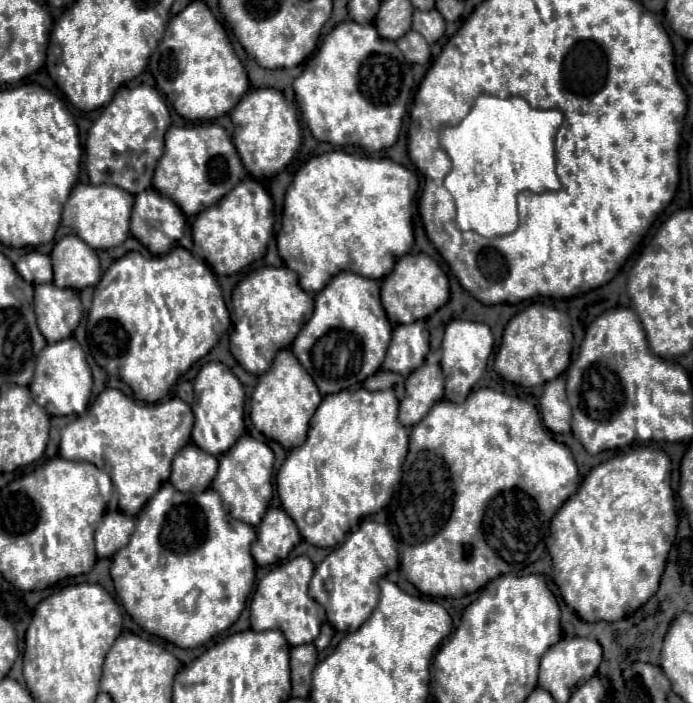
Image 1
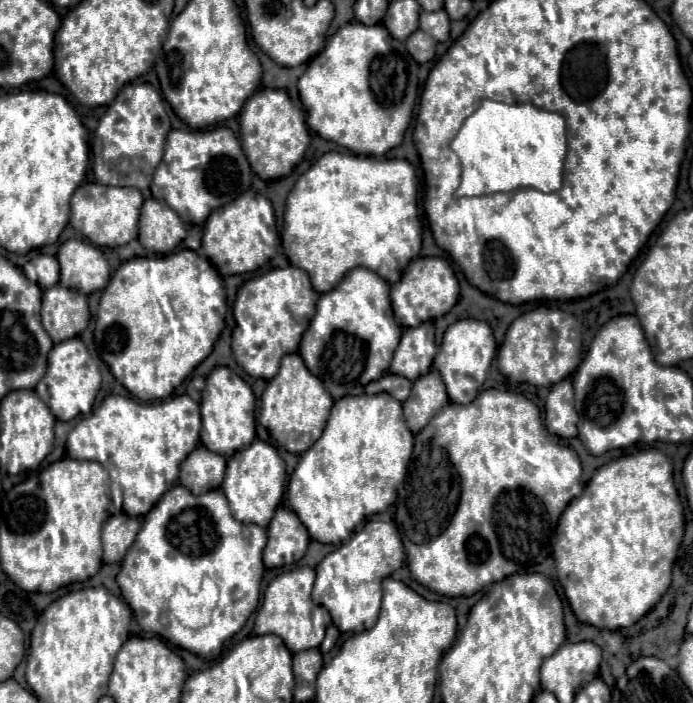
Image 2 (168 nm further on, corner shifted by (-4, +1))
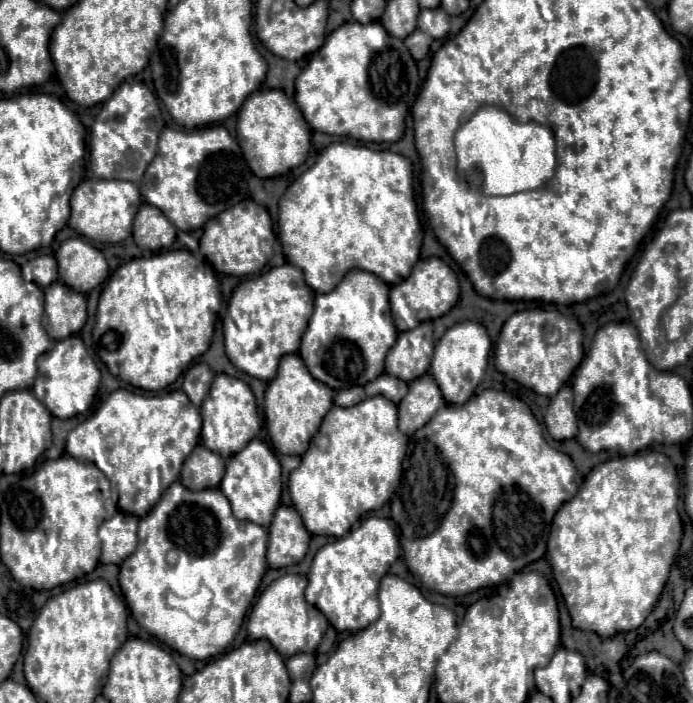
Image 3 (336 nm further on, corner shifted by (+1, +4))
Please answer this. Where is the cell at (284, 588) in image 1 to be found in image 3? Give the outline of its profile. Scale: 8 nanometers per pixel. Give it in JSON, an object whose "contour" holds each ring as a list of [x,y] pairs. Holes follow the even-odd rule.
{"contour":[[[283,575],[275,579],[257,599],[247,619],[249,639],[267,639],[275,651],[287,659],[297,653],[315,653],[329,626],[325,616],[319,611],[309,611],[305,603],[303,591],[307,587],[307,579],[301,575]],[[309,621],[313,622],[310,625]],[[314,622],[316,623],[314,625]]]}

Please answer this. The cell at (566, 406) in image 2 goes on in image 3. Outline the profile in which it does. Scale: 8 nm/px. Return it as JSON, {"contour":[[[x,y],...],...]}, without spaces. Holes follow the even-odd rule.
{"contour":[[[569,385],[561,387],[551,399],[551,405],[545,413],[545,427],[557,441],[573,439],[577,435],[577,417],[573,413],[573,393]]]}

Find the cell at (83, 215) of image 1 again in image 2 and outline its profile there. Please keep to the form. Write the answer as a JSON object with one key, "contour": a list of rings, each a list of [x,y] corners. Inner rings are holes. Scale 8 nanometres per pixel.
{"contour":[[[82,184],[70,200],[70,226],[96,246],[124,246],[138,234],[138,214],[144,198],[138,188]]]}

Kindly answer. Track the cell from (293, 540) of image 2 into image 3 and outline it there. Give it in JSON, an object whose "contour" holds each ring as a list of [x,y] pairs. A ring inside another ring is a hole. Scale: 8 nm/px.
{"contour":[[[281,505],[269,525],[267,563],[271,569],[283,569],[297,565],[309,549],[311,533],[305,531],[301,515],[295,507]]]}

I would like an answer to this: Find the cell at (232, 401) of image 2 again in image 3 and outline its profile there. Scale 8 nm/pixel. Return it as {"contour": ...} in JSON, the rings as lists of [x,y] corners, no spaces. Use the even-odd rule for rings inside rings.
{"contour":[[[225,373],[215,375],[211,383],[211,391],[201,405],[201,417],[203,417],[201,439],[205,447],[217,451],[221,457],[231,457],[237,451],[241,451],[241,447],[245,447],[245,443],[249,443],[261,429],[257,401],[255,395],[251,393],[251,387],[241,379],[229,377]]]}

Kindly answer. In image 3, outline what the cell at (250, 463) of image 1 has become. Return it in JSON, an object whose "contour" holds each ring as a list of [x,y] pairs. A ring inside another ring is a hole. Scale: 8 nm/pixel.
{"contour":[[[253,439],[243,451],[227,459],[227,471],[221,481],[221,491],[229,499],[233,507],[233,515],[237,519],[269,527],[273,519],[273,511],[277,511],[281,501],[281,489],[283,489],[283,481],[281,481],[279,459],[261,439]]]}

